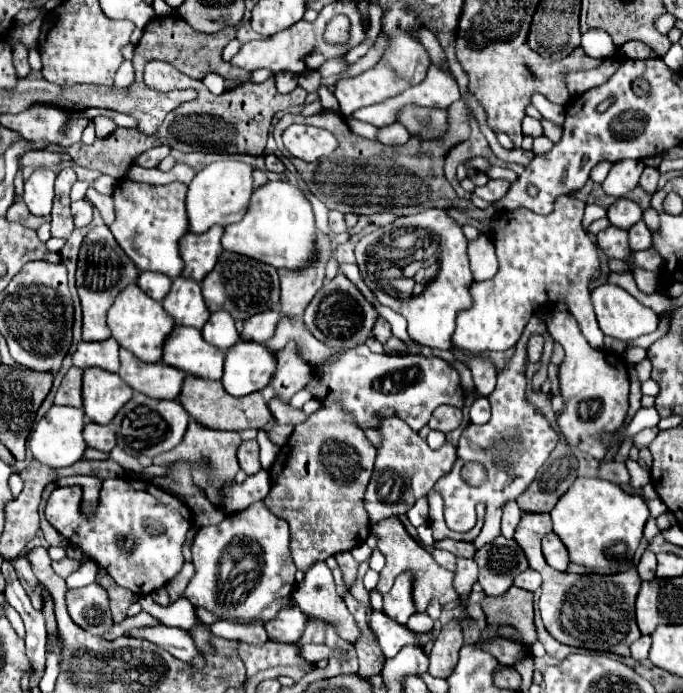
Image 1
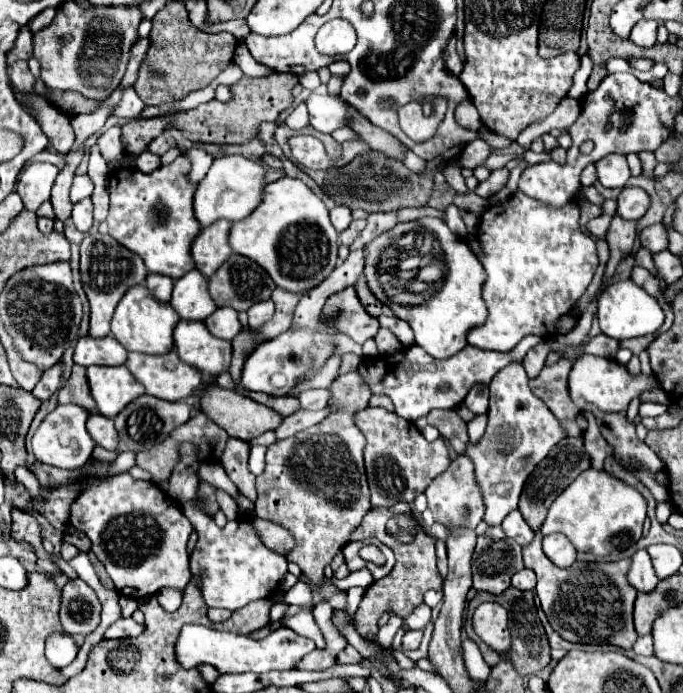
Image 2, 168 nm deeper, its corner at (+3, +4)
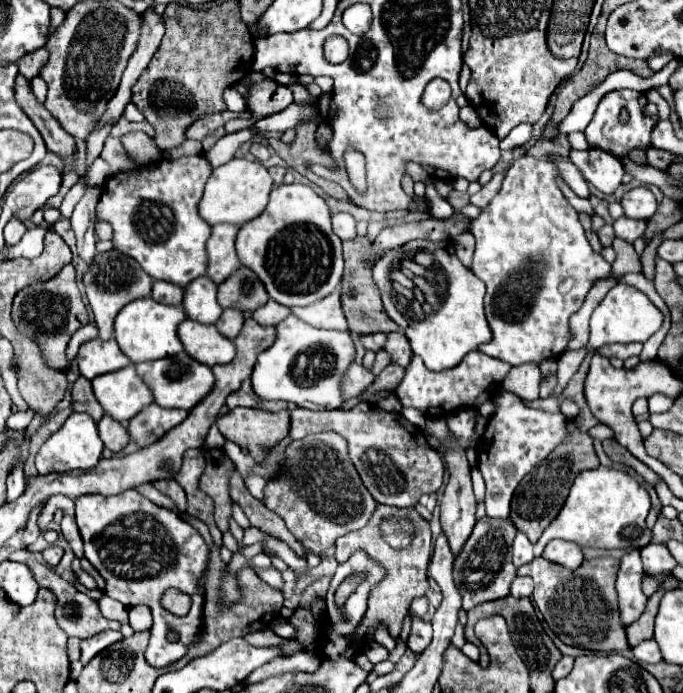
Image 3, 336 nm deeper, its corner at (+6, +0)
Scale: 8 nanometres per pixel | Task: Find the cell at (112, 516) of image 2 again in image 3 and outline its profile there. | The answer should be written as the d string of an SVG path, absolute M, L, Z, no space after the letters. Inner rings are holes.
M133 489L123 491L119 495L111 495L111 497L97 495L97 493L81 495L75 499L75 517L77 517L77 525L81 531L83 543L85 543L85 557L107 581L105 595L109 595L111 599L117 599L125 607L147 605L153 613L151 639L149 639L149 645L145 651L147 663L151 663L151 667L169 667L171 663L183 659L187 655L189 647L193 643L197 643L201 639L201 633L203 633L203 603L205 603L203 575L205 575L207 565L209 565L209 545L199 535L199 531L195 527L191 527L189 523L185 523L183 519L179 519L173 511L151 503L149 499L145 499L143 495L139 495ZM169 587L175 587L193 599L193 605L191 605L191 611L187 617L177 617L177 615L173 615L161 607L161 603L159 603L161 595ZM171 629L179 633L177 643L169 643L165 639L167 631L171 631Z

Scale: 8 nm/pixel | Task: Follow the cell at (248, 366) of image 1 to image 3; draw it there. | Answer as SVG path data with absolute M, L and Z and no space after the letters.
M295 315L275 325L275 343L257 357L251 381L261 399L287 401L303 409L323 411L341 409L345 397L341 393L341 381L355 359L355 345L351 333L317 329Z

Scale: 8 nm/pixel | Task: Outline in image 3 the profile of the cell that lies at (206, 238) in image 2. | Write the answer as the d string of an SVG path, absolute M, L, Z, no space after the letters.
M221 223L213 227L213 233L207 241L207 253L209 253L209 267L207 275L219 285L223 283L231 273L235 273L241 267L241 261L235 253L235 237L239 227Z

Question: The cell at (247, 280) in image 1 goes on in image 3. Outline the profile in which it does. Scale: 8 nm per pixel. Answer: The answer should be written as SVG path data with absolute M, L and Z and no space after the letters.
M239 267L223 285L219 285L219 305L223 305L223 309L235 307L239 311L255 311L267 301L269 297L263 283L247 267Z

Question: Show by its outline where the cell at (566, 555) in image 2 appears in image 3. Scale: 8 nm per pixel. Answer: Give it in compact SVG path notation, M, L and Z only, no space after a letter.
M555 539L551 541L547 547L545 547L545 553L543 557L551 563L557 563L557 565L563 565L571 571L575 571L581 563L583 563L583 553L581 553L581 547L571 543L571 541L561 541L561 539Z

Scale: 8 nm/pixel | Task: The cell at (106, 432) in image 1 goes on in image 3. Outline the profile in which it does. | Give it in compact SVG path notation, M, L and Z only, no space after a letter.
M105 415L99 423L99 435L105 443L107 449L111 449L113 453L119 453L127 443L129 443L129 433L127 433L127 427L121 425L119 421L115 421L113 417Z

